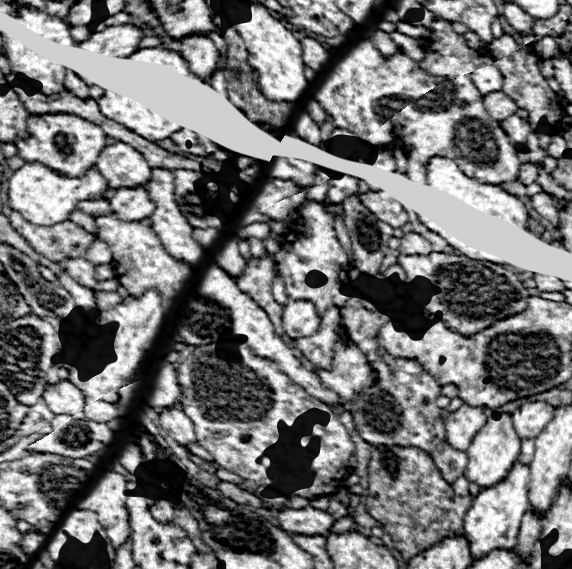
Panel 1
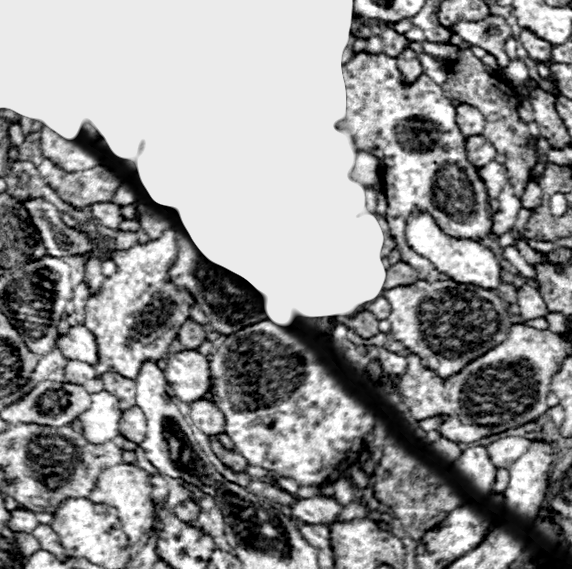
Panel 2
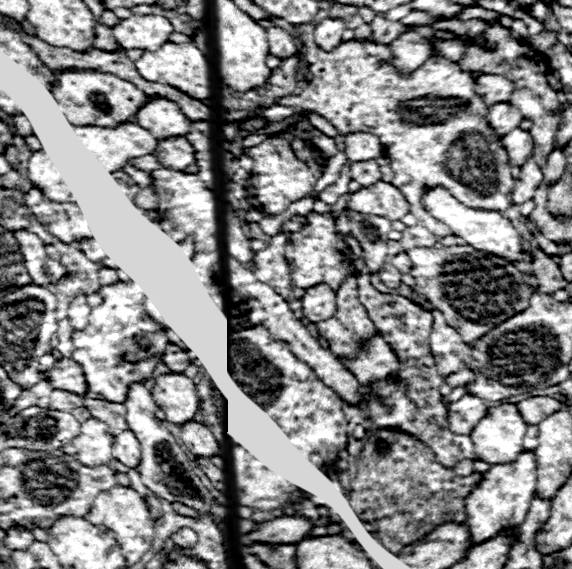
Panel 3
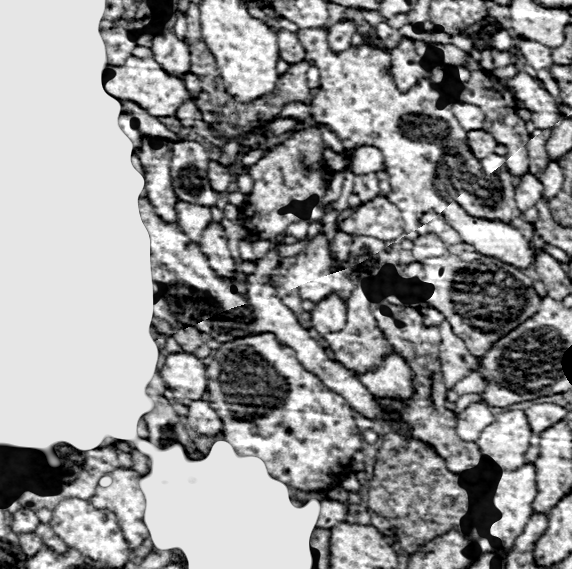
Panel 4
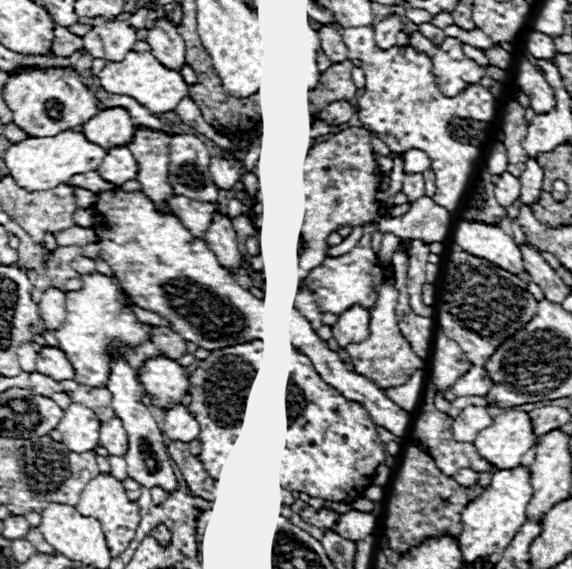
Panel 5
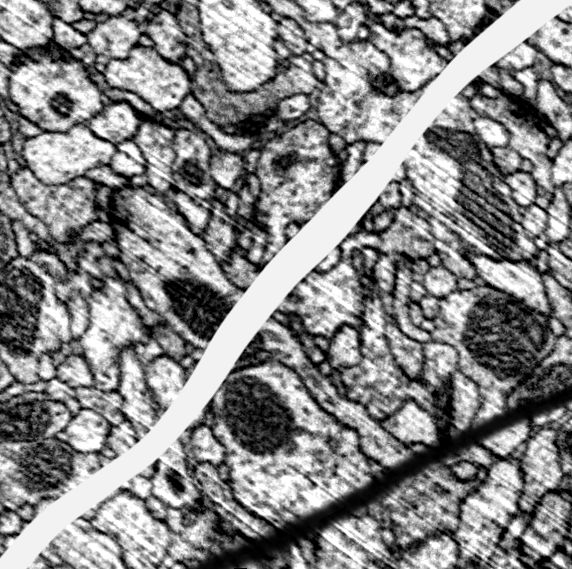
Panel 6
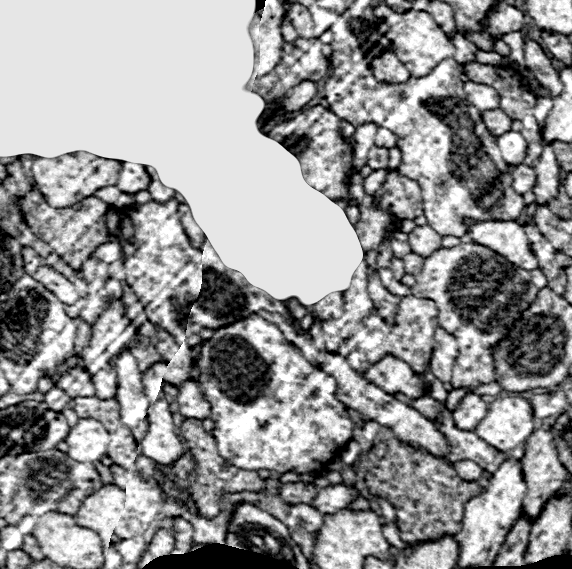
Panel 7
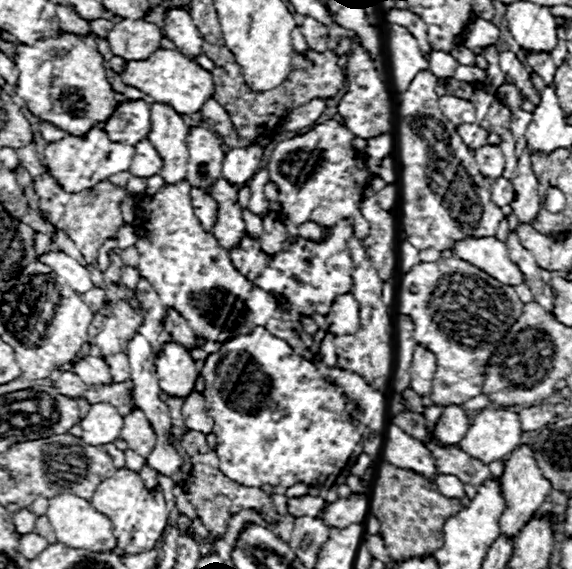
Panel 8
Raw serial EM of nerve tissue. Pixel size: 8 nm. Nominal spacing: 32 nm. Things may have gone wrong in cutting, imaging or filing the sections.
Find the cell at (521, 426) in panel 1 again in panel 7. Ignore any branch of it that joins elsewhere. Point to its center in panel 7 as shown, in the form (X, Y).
(547, 405)

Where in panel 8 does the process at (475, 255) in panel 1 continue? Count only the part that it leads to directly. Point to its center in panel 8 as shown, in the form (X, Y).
(490, 254)

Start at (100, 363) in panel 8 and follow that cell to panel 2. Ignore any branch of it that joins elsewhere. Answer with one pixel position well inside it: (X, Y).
(80, 344)

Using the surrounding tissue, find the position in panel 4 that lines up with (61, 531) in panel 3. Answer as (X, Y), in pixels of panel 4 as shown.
(66, 515)

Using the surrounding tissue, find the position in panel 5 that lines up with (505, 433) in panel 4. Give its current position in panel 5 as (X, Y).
(503, 435)

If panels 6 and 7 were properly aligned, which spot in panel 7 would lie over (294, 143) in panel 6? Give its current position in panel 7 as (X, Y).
(304, 128)

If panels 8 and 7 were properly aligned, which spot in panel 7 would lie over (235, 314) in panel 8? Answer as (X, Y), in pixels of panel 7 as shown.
(229, 299)

